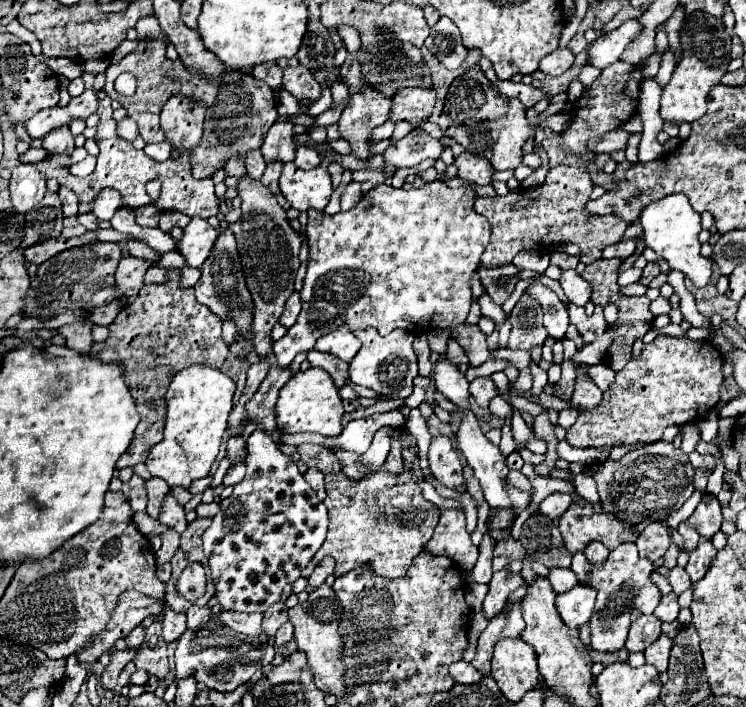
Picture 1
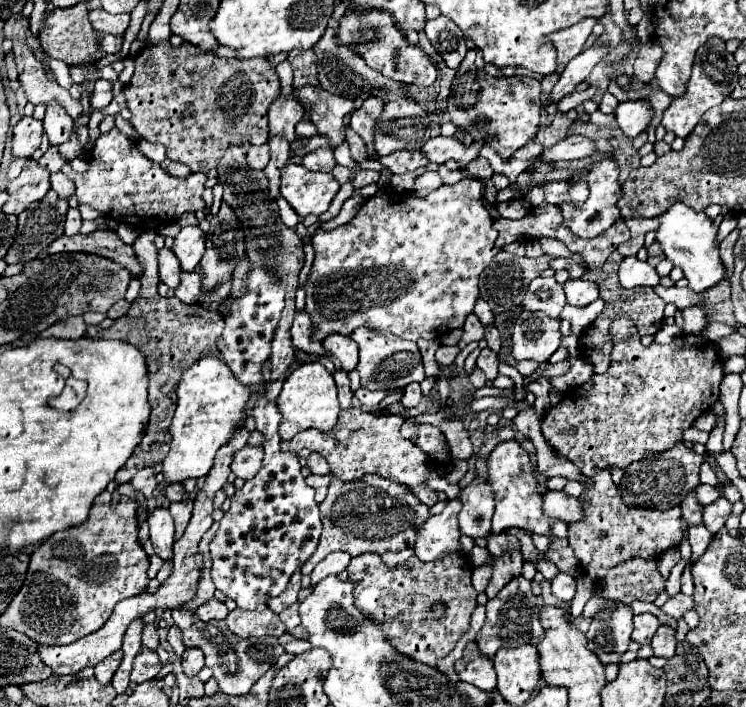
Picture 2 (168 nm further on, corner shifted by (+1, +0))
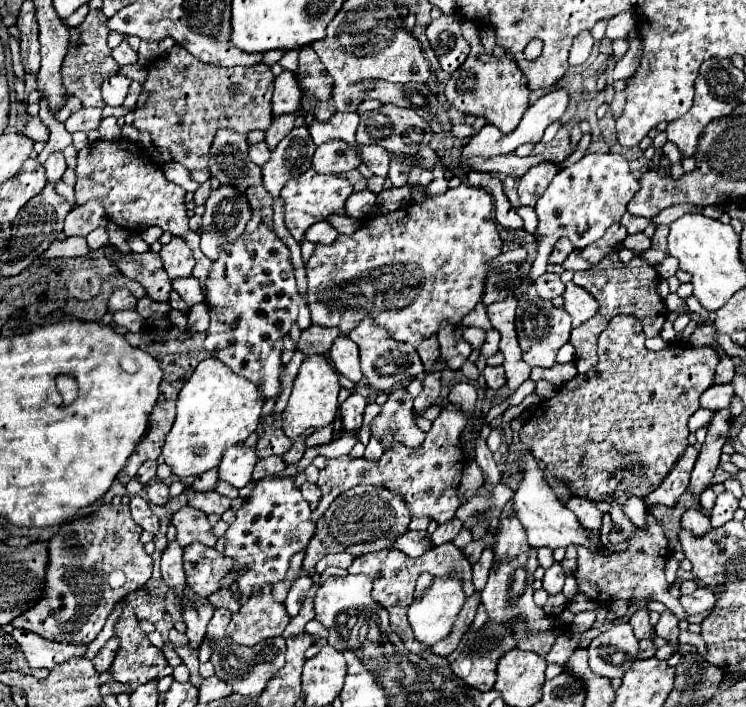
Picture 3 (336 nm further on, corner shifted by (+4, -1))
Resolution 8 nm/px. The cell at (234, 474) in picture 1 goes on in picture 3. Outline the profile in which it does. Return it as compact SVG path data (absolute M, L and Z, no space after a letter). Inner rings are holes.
M242 444L226 448L218 466L218 478L236 488L242 488L252 480L252 470L256 462L256 448L244 448Z

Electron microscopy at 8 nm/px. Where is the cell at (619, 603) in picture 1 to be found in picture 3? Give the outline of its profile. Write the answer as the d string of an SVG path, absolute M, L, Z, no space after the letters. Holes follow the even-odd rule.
M614 624L588 646L592 672L606 678L622 678L638 660L638 640L630 624Z

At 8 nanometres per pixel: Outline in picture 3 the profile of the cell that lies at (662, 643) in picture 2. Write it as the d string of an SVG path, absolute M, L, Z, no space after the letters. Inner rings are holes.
M670 610L662 612L660 614L660 622L656 626L656 632L664 640L668 640L670 644L676 644L678 642L678 634L680 634L680 630L678 630L678 618Z

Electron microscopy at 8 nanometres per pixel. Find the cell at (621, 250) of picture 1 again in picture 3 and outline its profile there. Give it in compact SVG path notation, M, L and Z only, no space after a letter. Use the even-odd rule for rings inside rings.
M644 232L628 234L628 236L626 236L626 240L622 242L622 246L630 248L632 252L644 252L644 250L648 250L648 248L650 248L650 244L652 244L652 240L650 240Z

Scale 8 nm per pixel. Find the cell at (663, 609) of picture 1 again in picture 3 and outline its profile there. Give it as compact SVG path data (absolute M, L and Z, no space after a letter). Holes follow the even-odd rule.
M698 588L690 596L680 596L680 602L682 602L682 606L688 614L700 614L700 612L706 612L706 610L714 608L716 596L706 588Z

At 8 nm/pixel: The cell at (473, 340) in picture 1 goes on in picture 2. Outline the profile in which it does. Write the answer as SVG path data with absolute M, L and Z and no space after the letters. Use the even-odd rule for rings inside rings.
M489 347L481 349L481 355L477 357L477 367L487 375L489 381L493 381L497 377L497 363L499 363L499 359Z

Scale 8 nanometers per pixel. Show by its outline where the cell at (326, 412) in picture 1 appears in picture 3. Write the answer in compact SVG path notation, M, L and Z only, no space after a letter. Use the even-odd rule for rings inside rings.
M324 354L306 356L300 370L298 370L290 400L288 400L288 404L284 408L284 414L282 414L284 434L288 438L298 438L306 428L328 426L336 418L336 412L338 412L338 394L340 394L338 374L332 370L326 356Z

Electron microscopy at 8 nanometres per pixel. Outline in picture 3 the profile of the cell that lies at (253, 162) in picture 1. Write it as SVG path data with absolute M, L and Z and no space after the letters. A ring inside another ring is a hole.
M258 142L258 144L250 146L250 160L252 162L256 162L258 166L264 166L268 162L268 158L270 158L270 150L264 142Z

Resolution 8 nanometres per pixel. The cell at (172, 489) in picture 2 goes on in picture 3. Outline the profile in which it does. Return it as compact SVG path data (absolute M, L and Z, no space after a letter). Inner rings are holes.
M152 482L148 486L148 500L152 504L166 504L168 502L168 486L164 482Z

